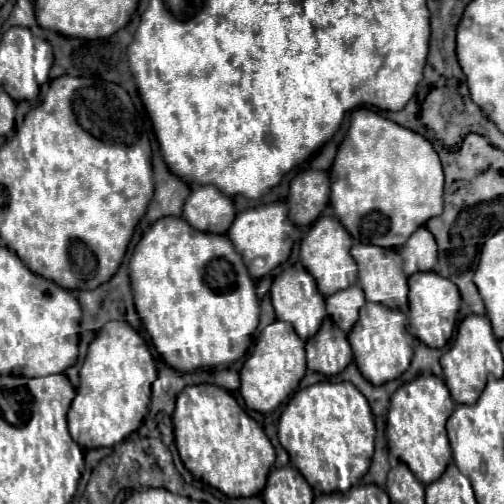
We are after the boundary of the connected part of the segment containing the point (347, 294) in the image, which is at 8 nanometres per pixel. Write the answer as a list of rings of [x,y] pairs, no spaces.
[[[358,285],[348,287],[346,291],[338,291],[330,297],[326,297],[326,311],[330,319],[344,331],[348,333],[354,323],[358,321],[358,311],[364,305],[364,295]]]

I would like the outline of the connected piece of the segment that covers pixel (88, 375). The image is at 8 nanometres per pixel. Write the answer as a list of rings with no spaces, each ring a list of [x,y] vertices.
[[[106,323],[90,343],[80,369],[80,387],[68,411],[72,439],[84,449],[98,449],[112,447],[138,431],[150,405],[150,385],[154,379],[156,367],[144,339],[128,323]]]

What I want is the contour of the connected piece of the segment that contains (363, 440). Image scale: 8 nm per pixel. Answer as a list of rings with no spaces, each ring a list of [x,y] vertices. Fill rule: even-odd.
[[[316,383],[306,389],[294,393],[288,401],[280,423],[278,423],[278,439],[282,447],[290,455],[290,463],[302,471],[304,479],[316,493],[334,493],[334,491],[348,491],[350,487],[358,485],[360,479],[366,475],[372,455],[374,455],[374,415],[366,397],[352,385],[352,383]]]

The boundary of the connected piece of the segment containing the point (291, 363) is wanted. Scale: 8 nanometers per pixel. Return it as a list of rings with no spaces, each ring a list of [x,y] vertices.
[[[274,321],[270,323],[258,337],[252,355],[244,361],[240,369],[240,393],[246,403],[246,407],[268,413],[274,411],[278,405],[282,405],[296,389],[300,379],[306,373],[306,351],[304,351],[304,341],[298,339],[294,327],[290,323]]]

